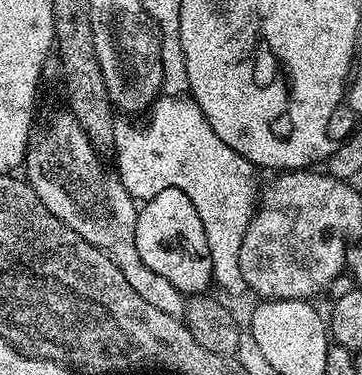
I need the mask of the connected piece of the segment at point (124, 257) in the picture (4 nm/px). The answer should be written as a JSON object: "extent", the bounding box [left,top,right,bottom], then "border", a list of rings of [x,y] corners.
{"extent":[25,112,184,315],"border":[[[70,112],[55,114],[51,126],[45,127],[40,134],[38,131],[27,147],[25,180],[57,220],[73,228],[77,236],[89,240],[98,250],[106,250],[111,255],[117,268],[125,272],[125,280],[141,292],[144,300],[149,300],[149,304],[162,312],[182,315],[184,295],[173,288],[165,276],[157,276],[157,272],[141,260],[141,252],[135,247],[135,225],[139,215],[136,199],[119,183],[118,173],[99,158],[102,158],[100,151],[89,144],[89,136],[85,136],[75,115]]]}

